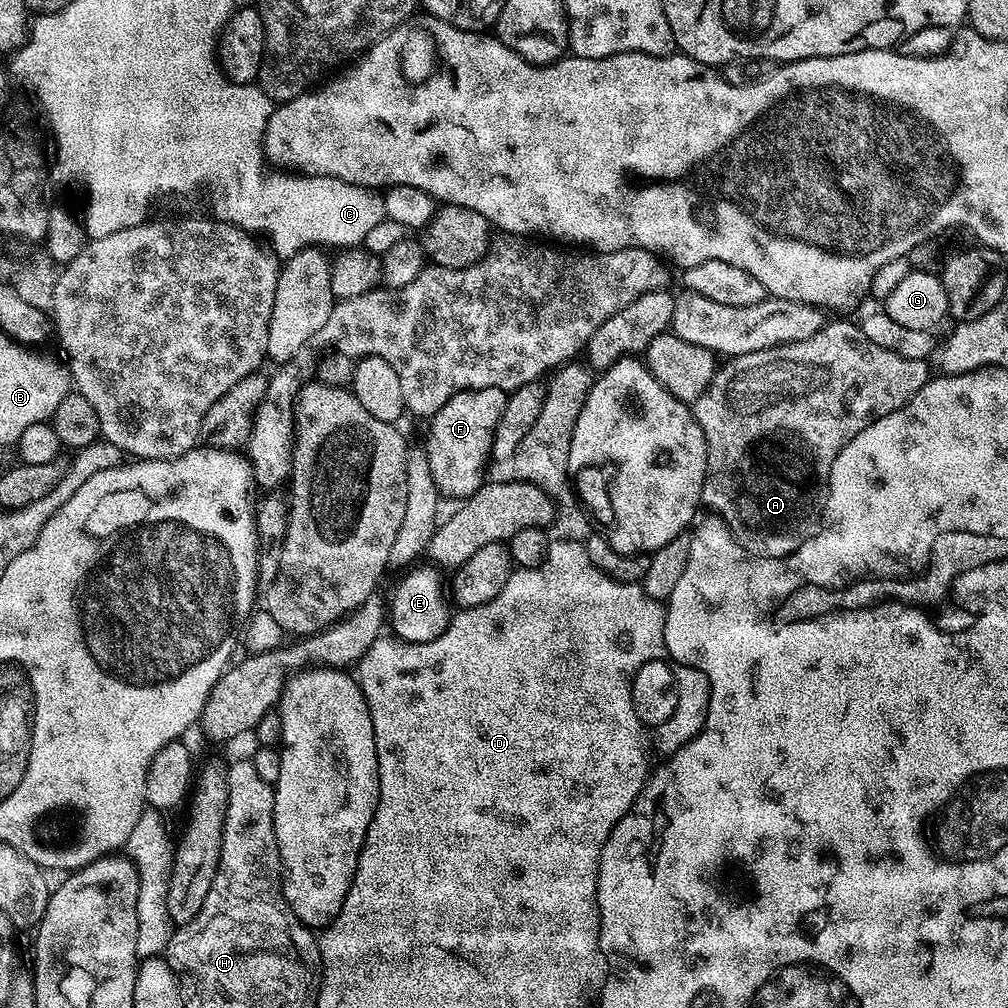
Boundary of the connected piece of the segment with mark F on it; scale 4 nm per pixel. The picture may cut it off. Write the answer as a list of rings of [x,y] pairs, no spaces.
[[[473,388],[450,398],[450,402],[431,417],[426,455],[430,474],[441,497],[453,496],[460,502],[473,496],[485,483],[484,467],[490,464],[494,434],[507,401],[508,393],[497,388]]]

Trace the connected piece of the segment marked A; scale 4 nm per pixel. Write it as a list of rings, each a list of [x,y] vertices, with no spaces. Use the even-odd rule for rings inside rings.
[[[825,323],[813,337],[723,361],[710,386],[691,405],[706,438],[708,469],[700,495],[703,507],[723,520],[733,538],[752,556],[788,556],[799,552],[824,523],[830,470],[846,442],[870,422],[906,406],[930,378],[928,360],[902,358],[882,350],[862,334],[859,323]]]

